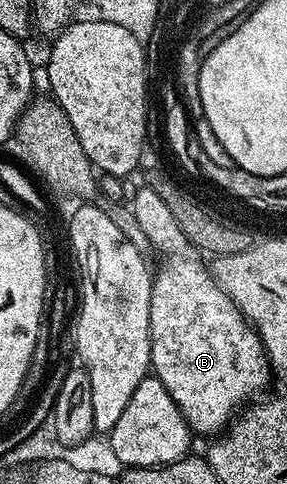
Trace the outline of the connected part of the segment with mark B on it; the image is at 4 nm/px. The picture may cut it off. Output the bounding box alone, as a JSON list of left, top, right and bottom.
[131,188,271,436]

